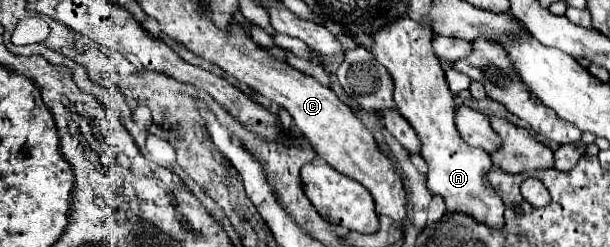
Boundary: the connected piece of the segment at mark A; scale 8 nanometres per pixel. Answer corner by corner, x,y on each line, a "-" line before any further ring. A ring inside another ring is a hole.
401,17
395,23
391,23
389,27
383,27
377,35
373,35
373,45
371,51
375,55
375,59
389,69
389,73
393,75
393,83
395,83
395,103
397,109
401,111
401,115
413,125
419,141
421,141
421,157
425,159
429,171
427,171
427,187
433,195
439,195
445,205
447,205
447,213
463,213
469,215
473,219
477,219
479,223
483,223
489,229
501,229
503,227
503,211
505,205
501,201
501,197
495,193
495,189
491,187
487,175
493,167
489,153
475,149
471,145
467,145
453,123
453,113
455,113
455,99
453,93
449,91
449,85
445,81
445,73
439,65
439,59
433,55
431,49
431,39
433,39
433,31
431,27
423,25
423,23
415,23
409,17

